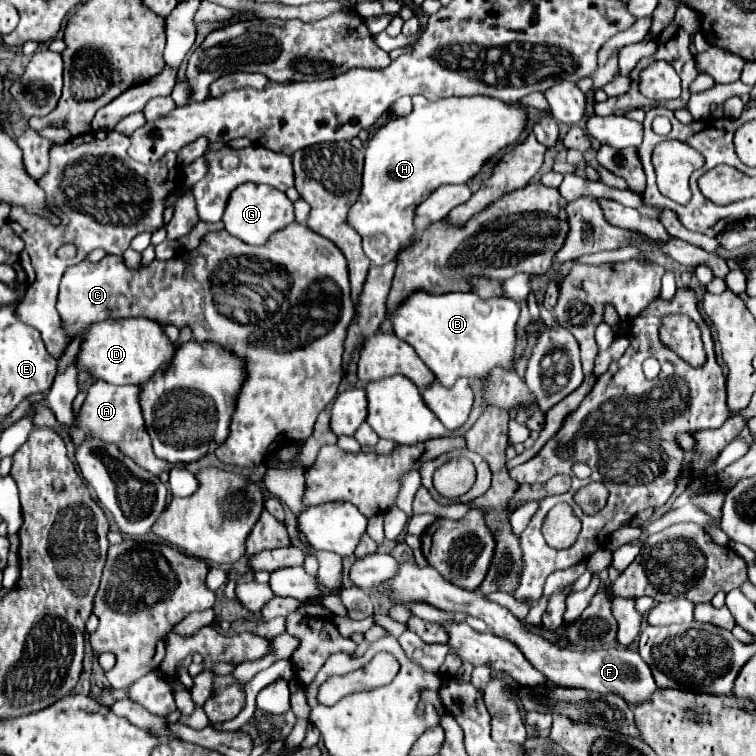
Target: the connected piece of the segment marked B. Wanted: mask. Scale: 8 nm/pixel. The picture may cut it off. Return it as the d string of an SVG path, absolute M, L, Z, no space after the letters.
M446 292L446 294L412 294L394 312L394 332L408 342L422 358L442 386L454 386L458 378L486 380L494 368L514 368L516 348L516 320L518 302L508 298L482 300L474 292Z

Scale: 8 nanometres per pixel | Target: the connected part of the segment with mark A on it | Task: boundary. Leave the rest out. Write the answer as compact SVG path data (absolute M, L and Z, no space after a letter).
M96 380L88 388L88 394L86 394L74 426L62 426L56 420L54 412L41 403L34 406L32 420L36 427L54 428L54 430L68 432L74 446L80 446L88 436L98 438L98 440L108 442L108 444L114 444L114 446L118 446L118 450L122 454L132 458L138 466L142 466L144 470L148 470L154 476L160 476L162 472L168 472L172 468L172 464L166 462L166 460L156 458L154 452L152 452L152 442L150 442L148 432L146 432L144 418L142 418L142 408L140 408L140 400L138 400L140 392L142 392L140 386L114 386L114 384Z

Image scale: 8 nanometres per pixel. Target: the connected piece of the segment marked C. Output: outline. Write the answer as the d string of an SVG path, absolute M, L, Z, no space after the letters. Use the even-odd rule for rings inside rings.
M294 222L286 230L274 234L274 242L270 242L270 246L248 246L244 242L238 242L238 238L226 234L226 230L210 232L204 236L202 244L196 250L182 250L164 262L154 260L150 266L142 266L138 276L136 272L126 270L122 256L106 256L98 264L84 260L78 266L66 270L62 276L58 312L62 318L66 318L66 322L74 322L70 338L94 322L141 316L152 318L161 326L184 328L190 324L198 342L212 340L234 350L234 354L242 354L242 358L246 358L246 370L250 370L250 378L246 378L246 386L242 386L242 394L238 394L238 408L230 424L230 438L218 446L216 456L224 464L254 467L280 450L282 440L306 440L312 434L318 414L334 400L340 380L344 378L342 354L346 332L354 316L354 304L350 298L348 266L344 254L324 236ZM244 284L258 284L258 288L262 288L262 284L272 284L272 288L266 286L268 294L262 294L264 298L256 302L256 296L250 296L256 288L236 288ZM222 292L226 292L224 298L228 298L226 310L216 300L216 296ZM242 312L248 318L236 320L234 316L240 316Z

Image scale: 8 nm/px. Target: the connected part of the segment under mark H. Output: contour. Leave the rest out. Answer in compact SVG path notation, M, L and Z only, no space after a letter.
M452 96L452 98L414 98L414 108L408 116L392 118L384 124L366 144L364 176L358 202L348 212L348 224L360 234L364 254L376 264L382 266L390 262L398 248L408 244L414 236L414 212L420 202L424 202L438 186L446 182L468 182L472 180L482 166L494 158L506 146L518 144L520 134L528 124L528 110L522 104L506 104L492 96Z

